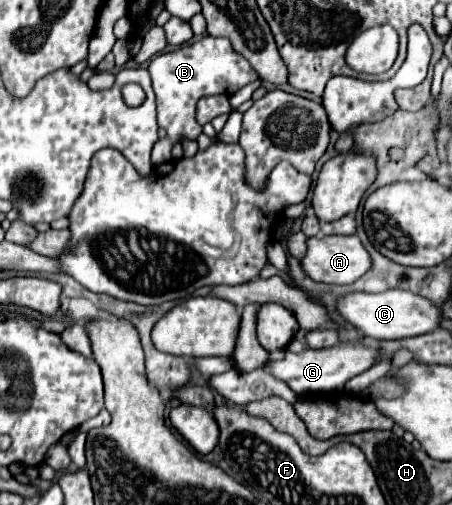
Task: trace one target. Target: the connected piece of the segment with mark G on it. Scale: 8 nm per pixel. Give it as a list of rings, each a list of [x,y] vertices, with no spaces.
[[[336,344],[332,348],[322,348],[322,350],[304,350],[304,352],[290,352],[286,350],[282,360],[272,360],[266,362],[264,370],[286,382],[296,394],[302,396],[318,396],[318,394],[328,394],[334,390],[342,390],[344,382],[350,380],[352,376],[358,376],[362,372],[366,372],[372,364],[374,358],[378,356],[378,350],[374,344],[364,346],[364,344]]]

